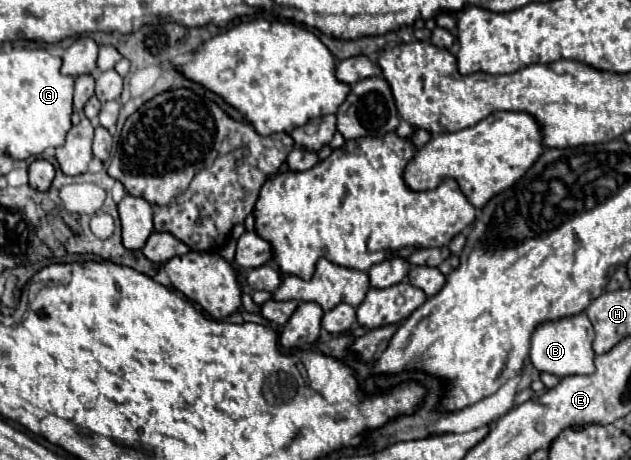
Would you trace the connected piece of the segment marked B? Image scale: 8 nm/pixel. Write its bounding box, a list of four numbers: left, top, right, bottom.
[530,312,594,378]

